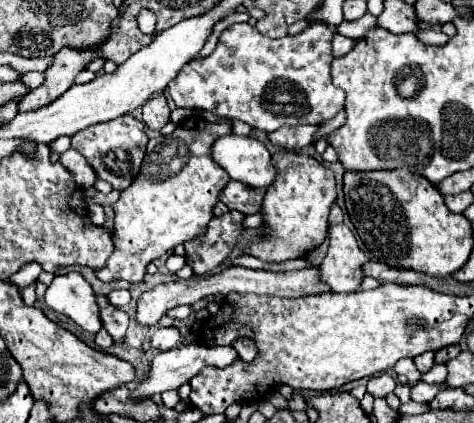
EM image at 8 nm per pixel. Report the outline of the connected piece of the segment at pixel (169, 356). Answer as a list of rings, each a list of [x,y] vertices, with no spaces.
[[[190,343],[190,345],[182,345],[180,349],[170,349],[164,353],[158,353],[152,359],[148,377],[144,381],[138,383],[136,389],[130,391],[130,399],[132,401],[144,401],[144,399],[152,399],[154,395],[162,393],[162,391],[170,391],[170,389],[178,389],[180,385],[188,383],[196,373],[200,373],[202,367],[226,367],[230,365],[234,359],[238,359],[238,353],[234,347],[206,347],[202,343]]]

